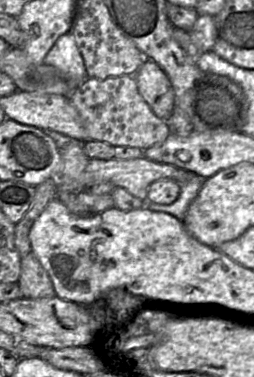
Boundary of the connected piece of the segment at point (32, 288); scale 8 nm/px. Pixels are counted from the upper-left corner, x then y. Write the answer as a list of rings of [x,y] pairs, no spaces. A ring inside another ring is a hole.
[[[32,252],[21,258],[21,273],[18,284],[22,298],[41,299],[56,296],[48,273]]]

